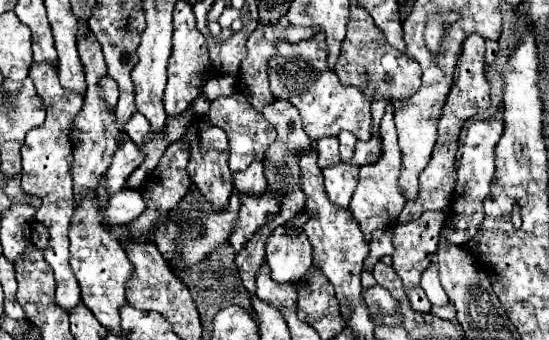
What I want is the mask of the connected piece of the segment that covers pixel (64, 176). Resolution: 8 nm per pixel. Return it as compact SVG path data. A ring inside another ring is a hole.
M32 63L30 65L30 79L34 81L34 87L38 95L44 101L46 107L46 121L26 133L24 149L22 149L22 185L26 193L34 193L36 197L42 199L42 207L36 213L36 221L46 225L50 231L50 239L46 249L42 249L46 263L54 269L56 277L56 303L72 313L76 305L80 303L80 287L78 281L68 269L68 229L70 229L70 219L72 219L72 175L68 173L72 165L72 145L68 141L68 125L72 125L72 117L82 109L84 97L80 93L74 93L70 89L64 89L58 81L58 67L52 63Z

